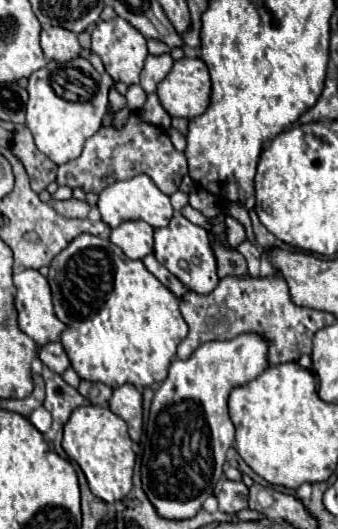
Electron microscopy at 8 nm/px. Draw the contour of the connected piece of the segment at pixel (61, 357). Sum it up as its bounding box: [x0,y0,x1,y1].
[39,342,69,374]

